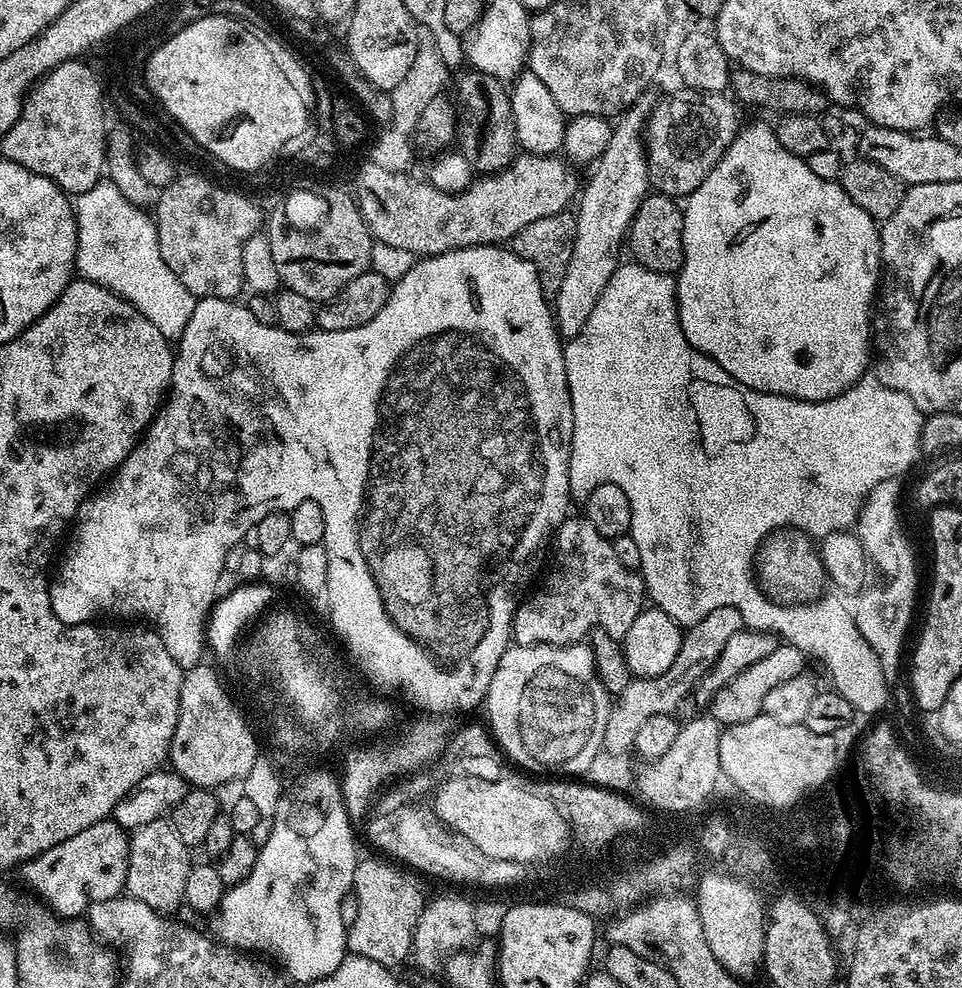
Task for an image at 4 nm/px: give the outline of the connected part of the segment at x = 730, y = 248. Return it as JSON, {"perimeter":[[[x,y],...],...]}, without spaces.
{"perimeter":[[[745,123],[740,133],[730,142],[726,154],[706,174],[706,178],[686,198],[684,209],[684,261],[680,271],[675,273],[676,313],[682,326],[682,334],[692,348],[706,354],[726,374],[738,378],[746,386],[759,392],[769,392],[775,396],[788,396],[792,400],[829,400],[840,396],[847,388],[852,388],[869,371],[870,337],[873,335],[872,318],[874,297],[878,292],[878,281],[882,271],[880,263],[880,230],[873,220],[846,190],[835,180],[818,178],[810,171],[807,159],[790,154],[776,137],[776,129],[769,124]]]}

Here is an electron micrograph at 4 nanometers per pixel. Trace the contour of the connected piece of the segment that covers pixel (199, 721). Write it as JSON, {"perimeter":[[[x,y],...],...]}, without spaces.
{"perimeter":[[[203,663],[187,669],[182,682],[182,694],[178,706],[178,726],[174,730],[170,753],[171,771],[196,790],[220,790],[231,780],[243,781],[250,773],[257,755],[256,736],[232,701],[228,688],[216,677],[212,668]]]}

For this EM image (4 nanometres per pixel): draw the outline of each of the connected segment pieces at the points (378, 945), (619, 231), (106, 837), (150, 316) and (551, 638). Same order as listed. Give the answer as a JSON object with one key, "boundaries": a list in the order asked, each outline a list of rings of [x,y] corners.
{"boundaries":[[[[384,858],[379,859],[361,859],[354,870],[352,892],[354,900],[356,896],[356,917],[353,920],[351,917],[346,928],[347,951],[353,956],[370,958],[370,962],[378,962],[396,970],[404,959],[409,959],[412,933],[416,931],[416,923],[426,903],[426,896],[416,889],[414,881],[407,880],[399,872],[400,868],[395,863]]],[[[648,94],[641,96],[615,121],[610,142],[606,150],[602,150],[599,160],[591,165],[588,185],[585,188],[583,185],[579,193],[574,208],[574,250],[570,266],[566,266],[566,278],[562,278],[562,286],[554,294],[554,319],[561,337],[577,336],[582,326],[586,326],[590,310],[594,310],[602,290],[606,290],[606,282],[610,282],[618,266],[616,255],[620,248],[622,252],[634,214],[644,197],[649,195],[648,153],[644,146],[644,134],[654,103],[653,97],[650,97]]],[[[112,818],[95,822],[81,833],[74,834],[64,842],[51,846],[45,853],[34,860],[28,860],[18,868],[21,878],[37,892],[35,895],[43,900],[61,918],[80,918],[87,913],[93,901],[110,899],[125,891],[126,870],[128,869],[128,842],[130,836],[127,831],[116,824]]],[[[101,178],[90,190],[75,197],[74,207],[78,230],[76,272],[83,279],[101,284],[103,288],[109,288],[114,294],[130,302],[134,310],[138,310],[142,318],[148,319],[169,342],[175,341],[182,334],[182,330],[186,330],[186,322],[190,322],[190,314],[194,310],[197,297],[192,296],[190,290],[186,290],[186,286],[182,286],[182,282],[174,278],[174,270],[166,266],[153,217],[137,204],[129,202],[126,194],[122,194],[122,190],[118,190],[118,186],[114,186],[107,178]]],[[[572,514],[554,533],[556,553],[548,577],[540,589],[521,603],[512,619],[512,640],[518,644],[575,644],[595,628],[606,630],[623,641],[626,630],[646,604],[644,581],[633,569],[622,566],[614,554],[612,541],[606,539],[582,514]]]]}

